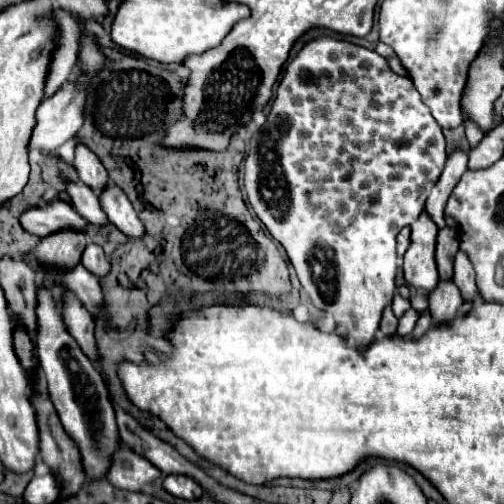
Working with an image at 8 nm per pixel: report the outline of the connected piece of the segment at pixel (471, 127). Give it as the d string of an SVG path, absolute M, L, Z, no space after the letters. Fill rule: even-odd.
M464 121L464 127L466 127L466 137L468 137L468 143L472 145L472 147L476 147L478 143L480 143L480 139L484 137L484 133L474 125L474 123L470 123L470 121Z

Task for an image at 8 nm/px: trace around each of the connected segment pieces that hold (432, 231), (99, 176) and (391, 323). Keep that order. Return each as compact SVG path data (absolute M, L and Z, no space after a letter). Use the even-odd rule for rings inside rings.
M424 215L412 223L412 243L404 255L404 279L408 285L424 291L432 291L438 285L438 271L434 261L438 229Z
M76 145L76 157L74 167L78 171L78 177L84 185L88 185L94 191L102 191L108 187L108 175L104 165L100 165L100 159L84 145Z
M390 307L384 311L384 317L382 317L382 323L380 323L380 331L384 333L384 337L392 337L396 333L396 325L398 325L398 319L394 317L393 311L390 311Z

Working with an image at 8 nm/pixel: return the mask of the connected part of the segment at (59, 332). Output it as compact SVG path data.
M38 283L38 331L36 331L36 351L42 367L42 375L48 383L48 393L58 411L58 417L66 429L66 433L76 441L82 453L84 471L92 475L92 479L104 479L108 471L110 453L116 451L120 443L118 427L114 419L114 409L108 401L108 391L104 381L92 361L82 353L78 343L66 331L60 311L52 305L52 297L44 293L44 285Z

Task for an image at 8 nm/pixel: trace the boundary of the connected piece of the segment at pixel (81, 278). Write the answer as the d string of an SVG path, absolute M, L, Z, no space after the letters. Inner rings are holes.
M78 265L76 269L72 269L72 273L68 273L64 281L66 281L64 285L68 285L68 291L76 293L76 297L90 311L90 315L98 319L104 309L104 295L98 277L94 277L82 265Z

